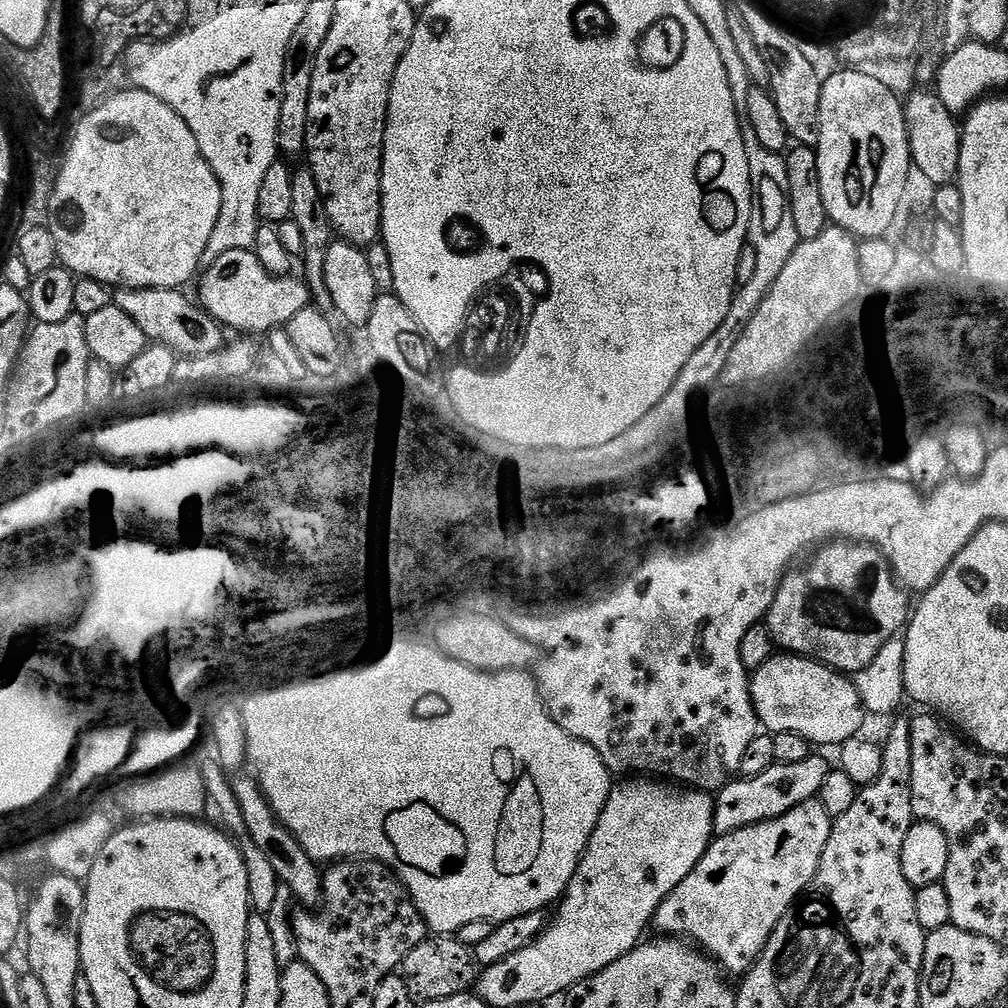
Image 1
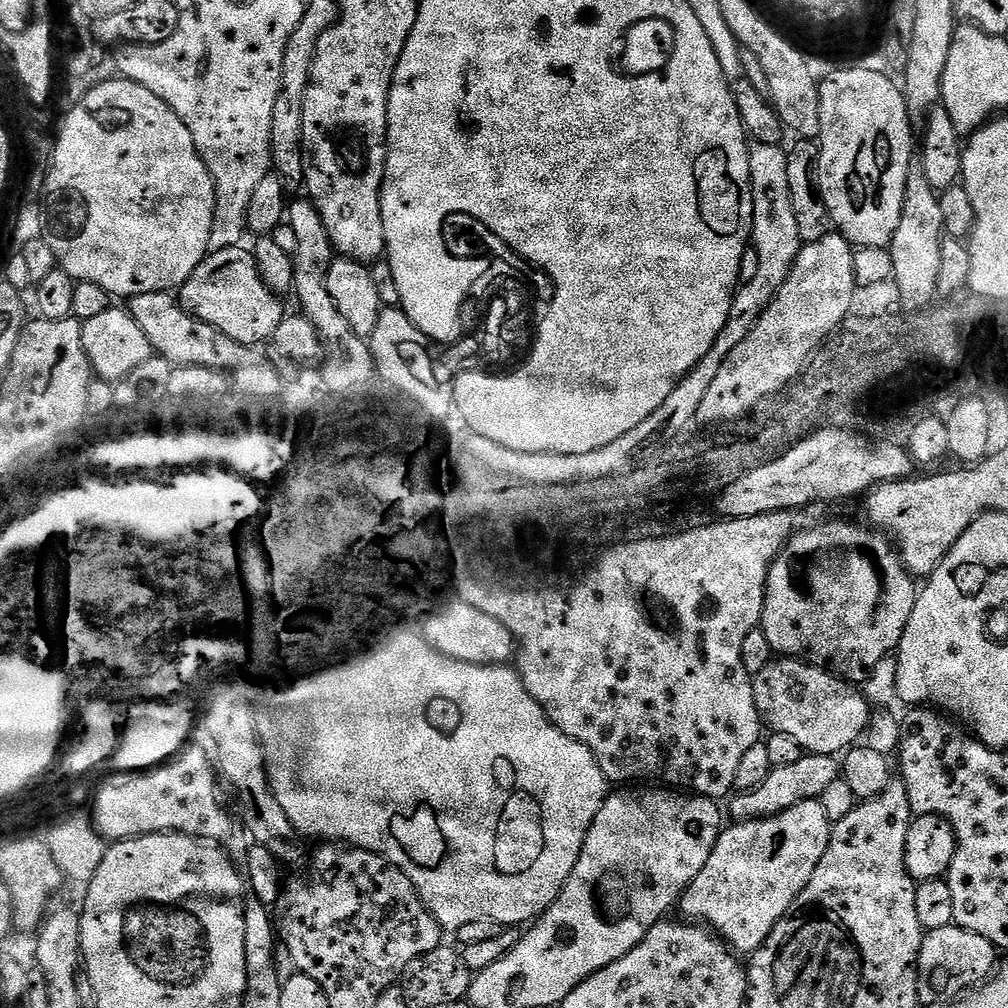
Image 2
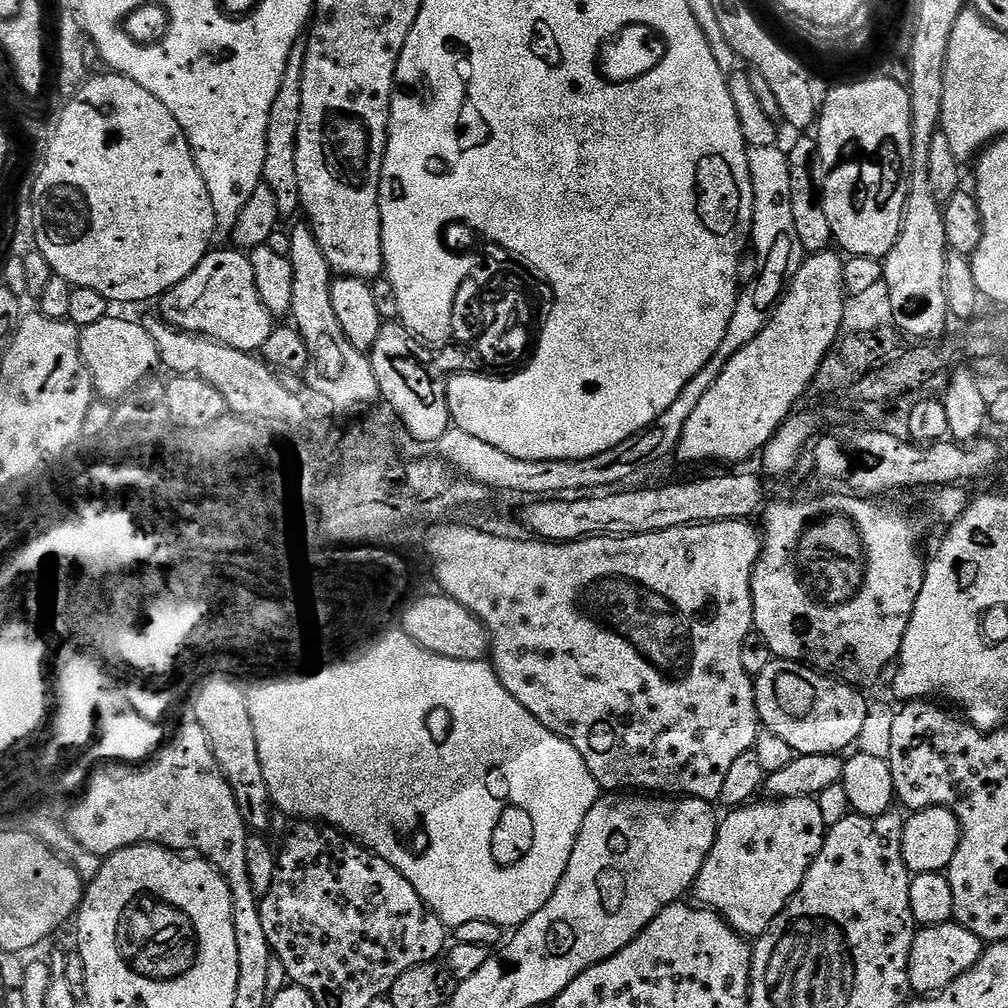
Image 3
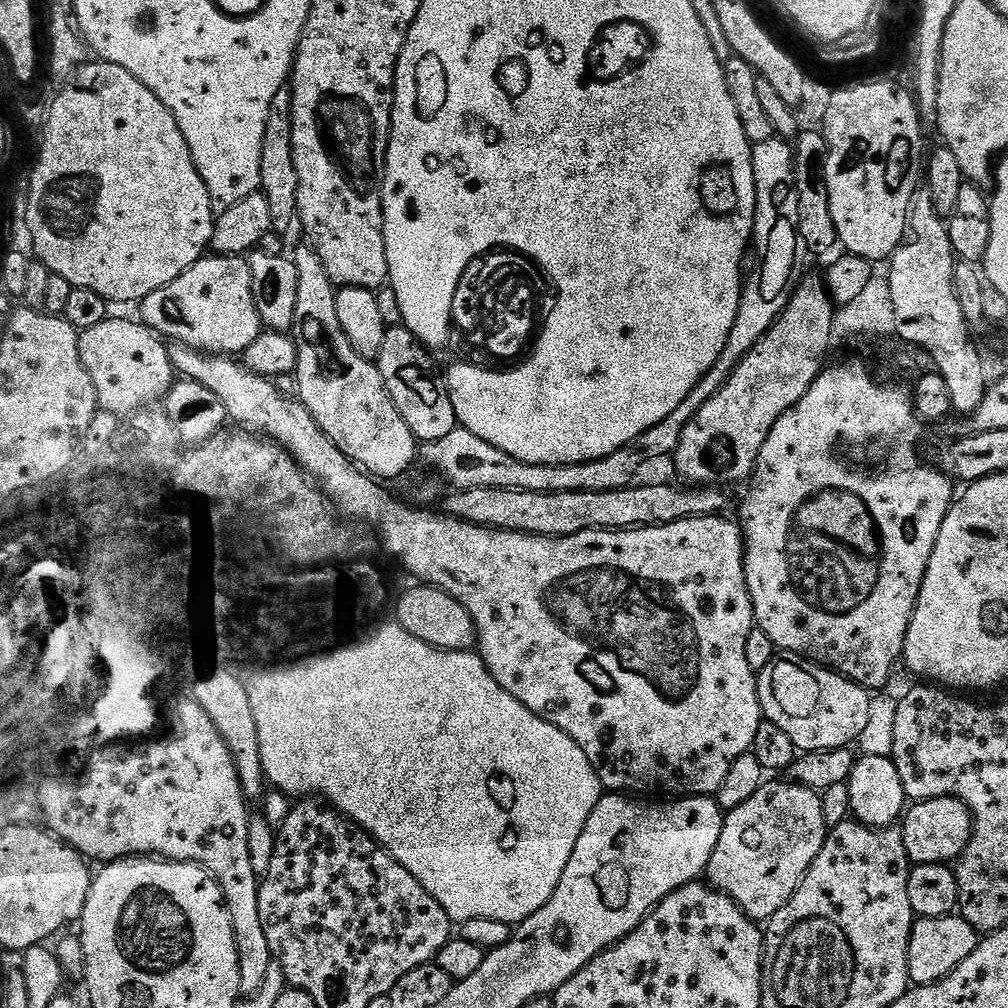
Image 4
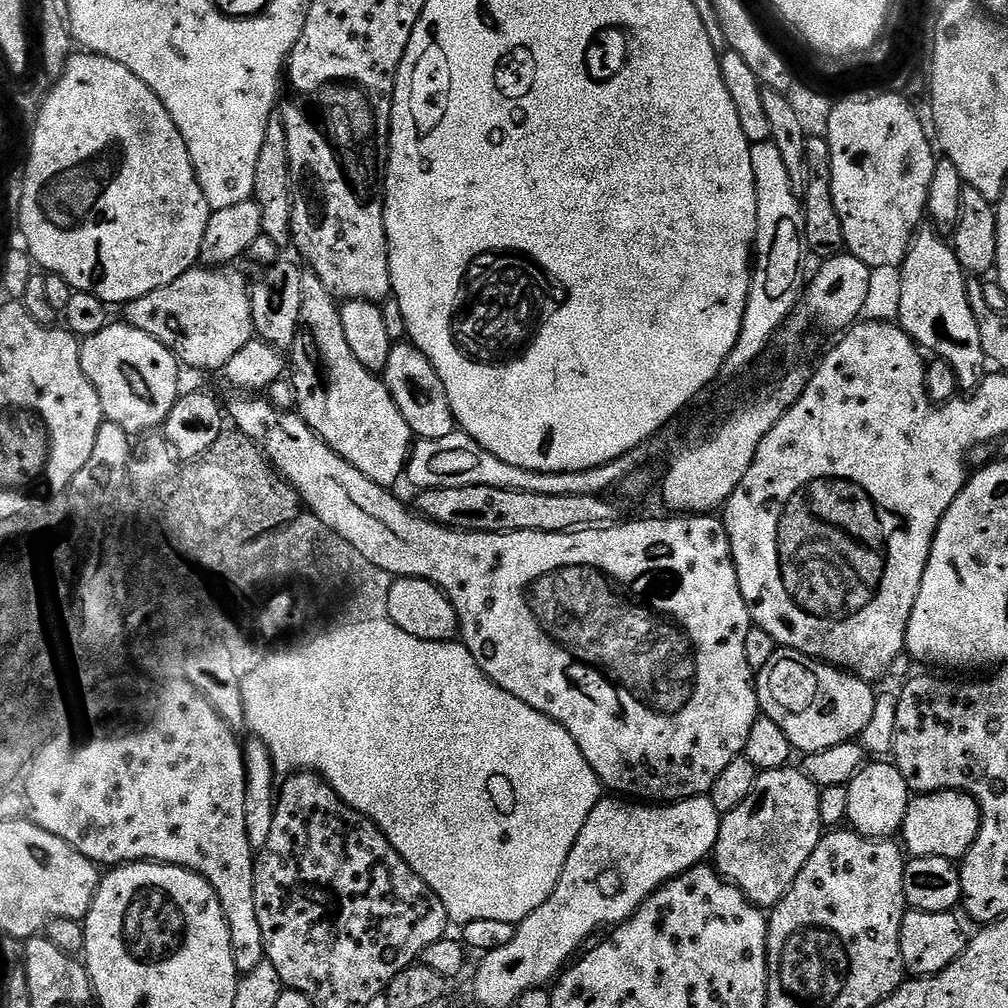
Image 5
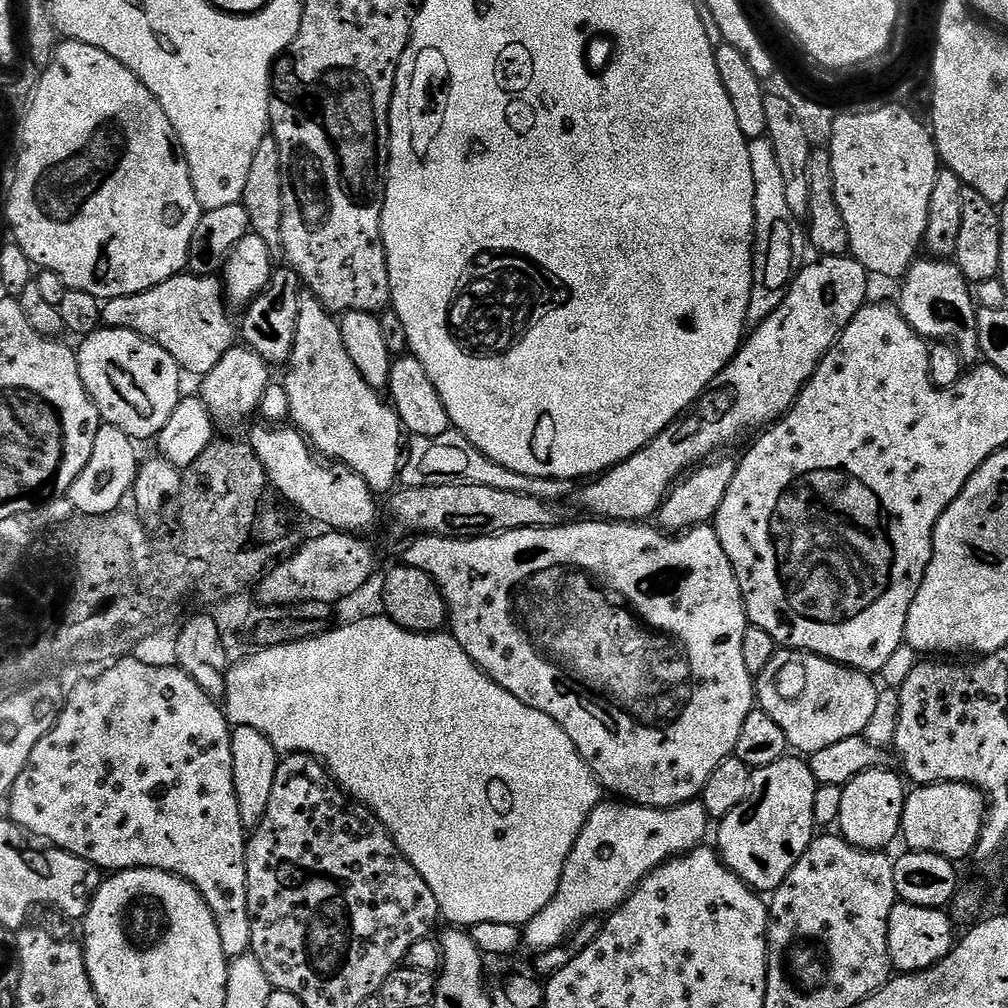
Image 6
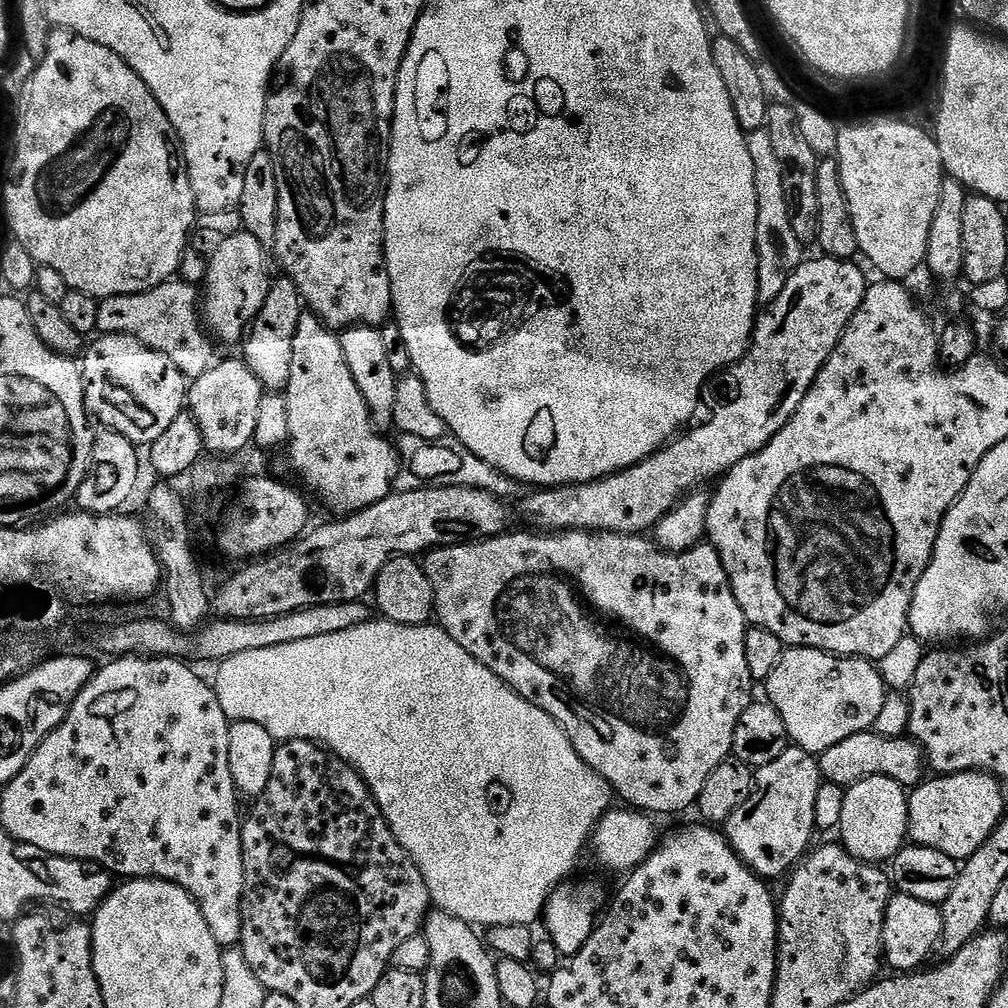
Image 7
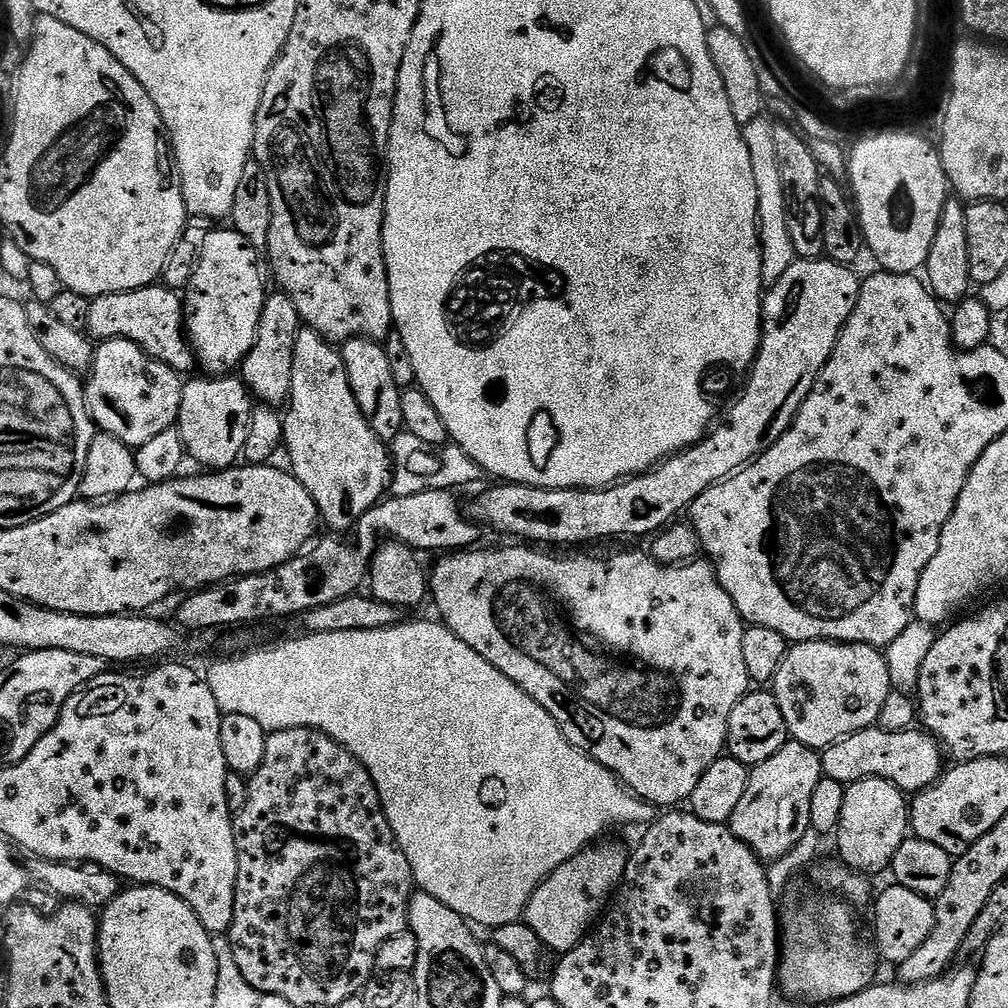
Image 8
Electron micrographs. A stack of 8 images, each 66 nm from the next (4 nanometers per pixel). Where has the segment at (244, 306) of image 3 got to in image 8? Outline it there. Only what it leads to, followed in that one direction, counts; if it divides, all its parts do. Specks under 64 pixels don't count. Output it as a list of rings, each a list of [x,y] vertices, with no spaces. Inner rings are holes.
[[[163,286],[95,297],[90,306],[87,335],[100,342],[105,340],[134,342],[150,359],[162,362],[181,374],[187,374],[198,364],[196,353],[193,352],[186,335],[181,293]]]

